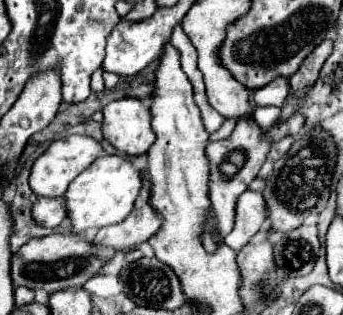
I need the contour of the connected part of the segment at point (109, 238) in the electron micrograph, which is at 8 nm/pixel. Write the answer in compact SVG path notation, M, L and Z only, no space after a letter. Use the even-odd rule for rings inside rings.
M145 180L133 212L123 222L101 228L93 240L93 246L111 246L117 252L129 252L143 244L149 234L157 230L157 226L161 226L161 218L157 218L149 206L149 180Z

